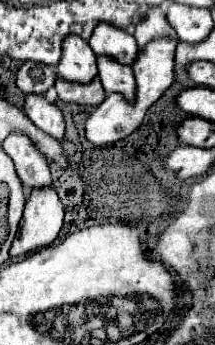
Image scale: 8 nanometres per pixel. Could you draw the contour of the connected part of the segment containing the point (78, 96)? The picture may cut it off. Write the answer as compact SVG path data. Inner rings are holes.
M95 77L95 81L91 81L89 85L79 85L79 83L69 83L69 81L57 79L55 89L57 89L61 101L71 101L71 103L79 103L79 105L99 105L105 99L105 91L101 87L99 77Z

